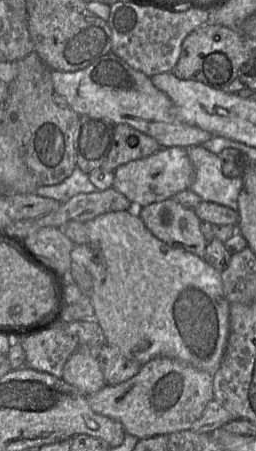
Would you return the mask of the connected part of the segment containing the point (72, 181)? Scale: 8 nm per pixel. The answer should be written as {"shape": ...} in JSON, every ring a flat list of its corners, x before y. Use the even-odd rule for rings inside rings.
{"shape":[[76,166,72,174,63,182,57,185,39,186,35,194,65,203,78,194,94,193,96,191,98,190,91,183,88,174]]}

